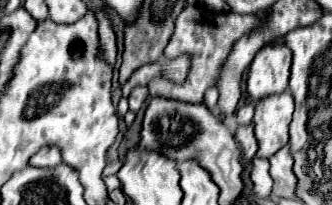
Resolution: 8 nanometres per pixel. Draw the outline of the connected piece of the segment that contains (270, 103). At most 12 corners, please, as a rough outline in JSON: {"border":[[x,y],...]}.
{"border":[[289,91],[255,105],[257,155],[269,159],[289,141]]}

